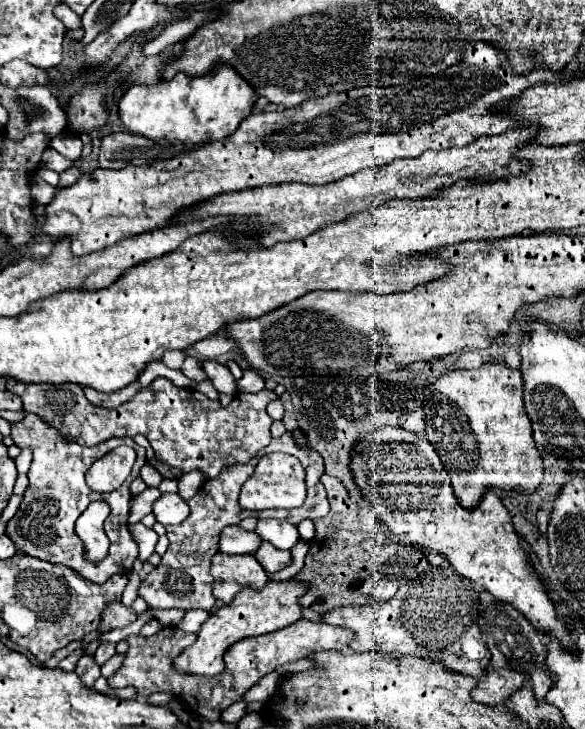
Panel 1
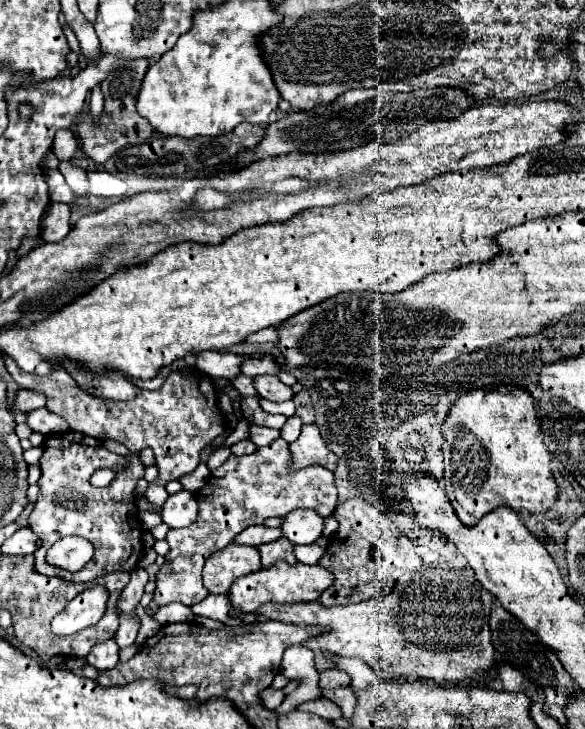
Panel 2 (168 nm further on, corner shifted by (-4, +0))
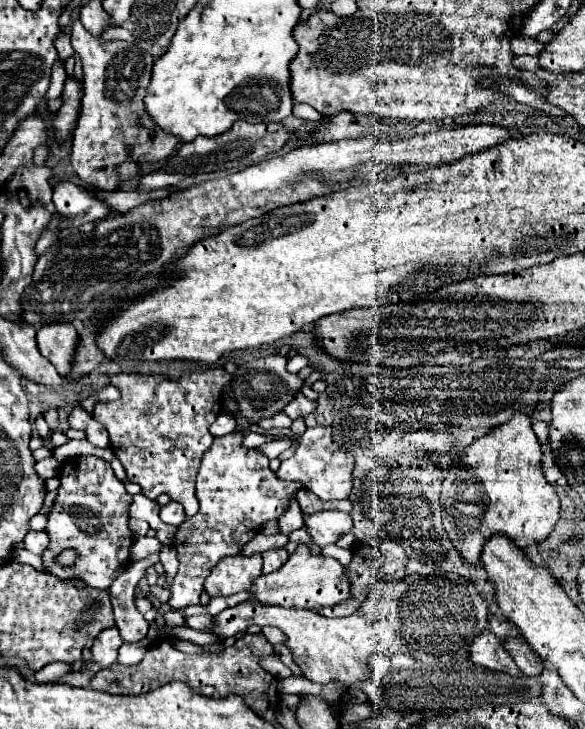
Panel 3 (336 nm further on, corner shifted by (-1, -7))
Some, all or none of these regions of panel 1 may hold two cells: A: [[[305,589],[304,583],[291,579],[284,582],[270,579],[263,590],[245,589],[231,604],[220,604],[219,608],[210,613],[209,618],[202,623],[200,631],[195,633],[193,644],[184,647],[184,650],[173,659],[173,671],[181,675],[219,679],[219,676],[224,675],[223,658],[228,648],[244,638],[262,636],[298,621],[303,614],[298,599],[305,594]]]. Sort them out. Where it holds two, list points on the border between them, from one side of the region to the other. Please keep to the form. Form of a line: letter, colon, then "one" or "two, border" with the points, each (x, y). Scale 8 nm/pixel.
A: one

